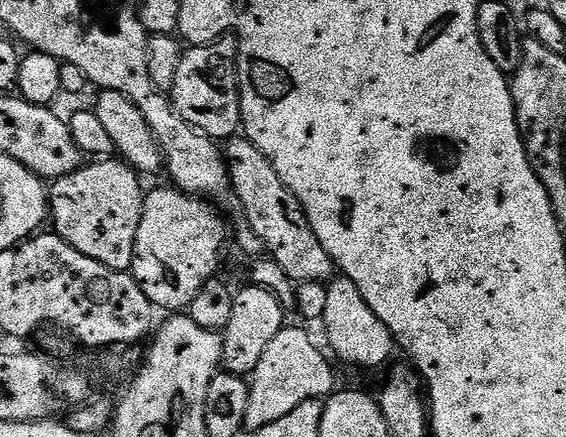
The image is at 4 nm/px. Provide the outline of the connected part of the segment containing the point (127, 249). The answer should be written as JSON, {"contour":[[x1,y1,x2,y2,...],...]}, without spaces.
{"contour":[[103,157,98,161,88,162,73,173,54,180,49,187,49,219,55,227,54,234,60,235,77,253,85,253,85,257,93,257,93,261,101,261,101,265,109,265,114,271,131,271,131,262,135,256,137,241,137,225,141,225,143,212,143,196,145,187,139,184,140,176,134,167,118,157]]}

